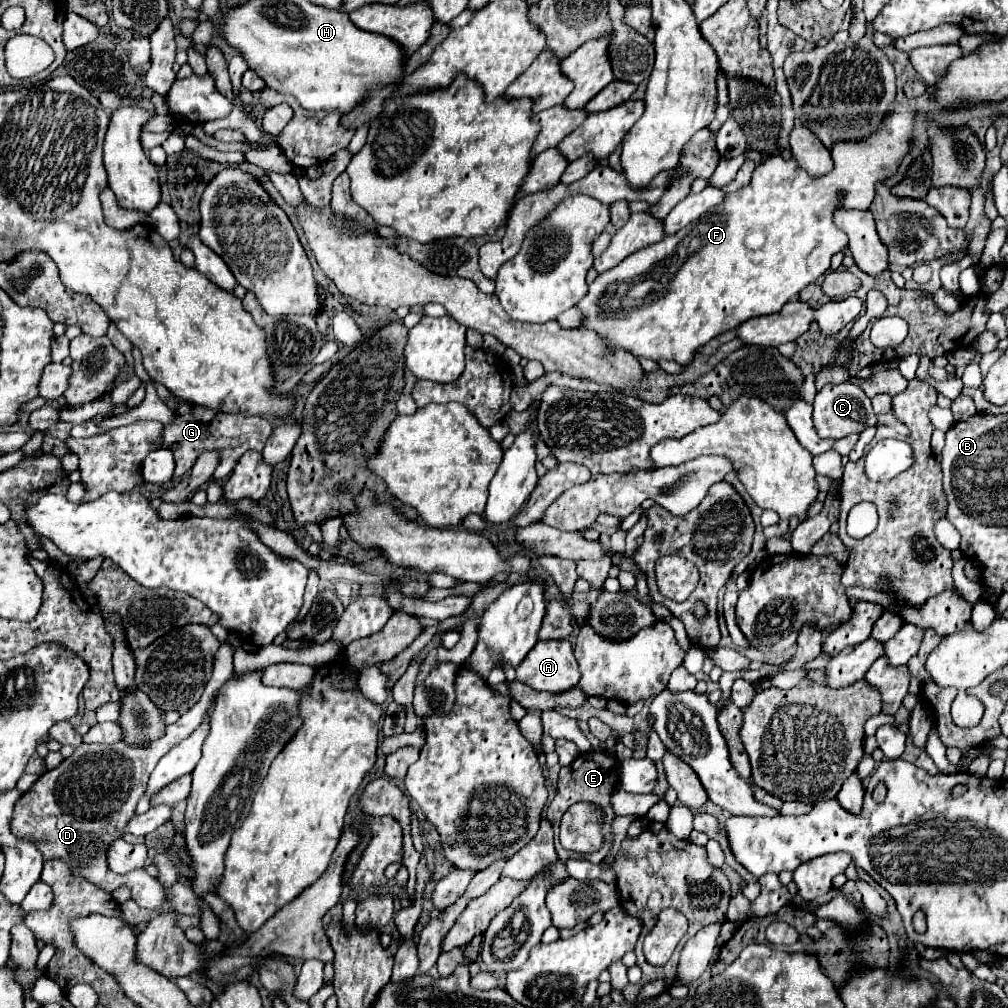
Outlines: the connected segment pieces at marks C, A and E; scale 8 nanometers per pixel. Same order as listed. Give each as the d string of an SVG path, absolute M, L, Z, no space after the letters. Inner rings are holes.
M839 383L839 385L827 385L823 387L813 403L815 411L813 411L813 423L817 429L817 435L821 439L843 439L851 433L861 433L867 427L877 425L877 417L873 413L871 401L865 395L865 391L859 385L853 383Z
M569 639L539 641L517 667L517 681L547 693L565 693L577 687L579 665Z
M599 751L599 753L583 753L579 755L579 759L575 759L571 765L567 767L561 767L559 771L559 787L557 787L557 795L555 799L551 801L549 809L547 809L547 817L555 829L555 851L559 855L561 861L569 861L569 859L586 859L594 864L600 864L600 862L606 857L611 845L613 843L613 834L610 832L611 823L617 817L609 805L609 795L611 791L617 787L617 779L619 779L619 765L617 765L617 759L611 757L609 753L605 751ZM579 801L585 801L585 803L591 803L595 807L599 807L603 813L601 813L601 819L603 819L603 830L605 830L605 843L604 846L597 852L579 855L573 851L567 851L561 847L559 843L559 821L563 817L563 813L573 805L573 803L579 803Z

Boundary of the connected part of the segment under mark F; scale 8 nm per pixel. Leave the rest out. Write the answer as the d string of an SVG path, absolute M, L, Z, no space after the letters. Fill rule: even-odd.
M895 105L871 135L835 141L831 147L831 153L835 153L833 171L825 177L811 177L795 159L783 159L781 155L765 159L755 167L749 185L725 195L725 201L713 207L713 211L707 211L677 235L665 237L645 251L629 255L617 267L597 275L589 285L587 297L577 303L585 313L585 329L597 331L609 339L611 347L623 347L633 355L653 361L663 357L687 365L691 355L709 339L739 327L751 317L781 311L789 299L829 269L835 253L847 247L847 235L833 223L839 193L845 195L843 203L847 203L847 207L859 211L869 209L875 197L875 185L893 177L903 157L909 153L917 113L917 107Z

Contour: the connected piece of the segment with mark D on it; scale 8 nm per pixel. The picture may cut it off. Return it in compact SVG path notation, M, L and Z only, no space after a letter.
M229 635L225 645L219 647L217 655L215 655L215 663L213 663L213 677L209 679L205 691L203 691L203 697L201 701L189 709L185 715L181 715L181 719L173 725L169 725L163 733L163 737L151 741L151 743L143 743L143 745L127 745L123 741L119 743L113 743L113 745L79 745L75 749L75 753L67 759L63 759L55 769L43 773L35 783L33 787L23 793L17 803L15 803L15 809L13 809L13 821L11 821L11 831L13 835L17 837L25 837L25 835L31 835L33 839L37 839L37 847L39 851L43 853L43 859L63 859L65 863L71 863L71 871L75 871L77 875L83 875L85 879L91 879L91 883L99 883L107 893L113 893L119 885L129 885L131 889L131 897L133 901L139 905L139 907L145 907L145 909L159 909L165 895L163 895L163 887L157 879L153 879L147 871L131 871L127 875L117 875L117 873L111 873L109 867L107 867L107 847L111 841L119 839L121 833L117 829L123 829L127 825L127 821L135 815L135 805L137 801L143 797L145 789L147 789L147 781L149 781L149 775L151 771L155 769L157 761L179 741L183 741L185 737L189 737L199 725L201 725L201 719L203 719L203 713L205 709L209 707L209 701L211 697L215 695L215 691L225 683L225 679L229 679L233 675L233 653L237 647L241 647L243 641L237 637L237 635Z

